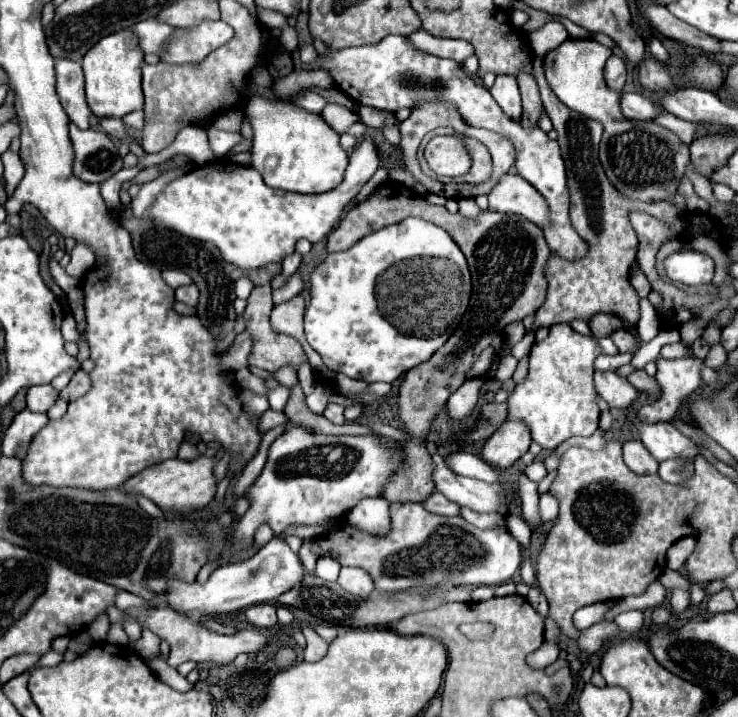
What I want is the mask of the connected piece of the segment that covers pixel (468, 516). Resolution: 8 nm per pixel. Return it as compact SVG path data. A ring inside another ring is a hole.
M462 509L460 513L468 523L480 527L480 529L506 529L506 519L496 517L494 513L472 513L470 509Z

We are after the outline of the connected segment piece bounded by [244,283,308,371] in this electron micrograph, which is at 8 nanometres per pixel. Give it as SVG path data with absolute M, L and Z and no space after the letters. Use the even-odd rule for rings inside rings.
M266 283L266 285L254 287L250 297L248 297L248 305L244 309L246 329L248 329L248 333L252 335L252 341L254 341L254 349L252 349L248 361L250 361L252 367L260 367L260 369L266 369L266 371L278 371L284 365L290 365L290 367L298 369L302 363L308 361L308 357L306 357L306 353L304 353L298 339L272 331L270 311L272 311L272 285ZM246 311L248 311L248 315L246 315Z

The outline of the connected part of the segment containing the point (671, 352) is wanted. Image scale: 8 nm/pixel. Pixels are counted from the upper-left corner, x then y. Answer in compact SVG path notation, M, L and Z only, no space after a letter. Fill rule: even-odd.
M672 343L672 345L664 345L660 351L660 357L664 359L680 359L686 357L690 353L690 349L684 343Z

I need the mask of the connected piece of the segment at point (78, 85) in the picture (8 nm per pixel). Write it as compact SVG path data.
M56 61L56 91L68 119L78 129L88 129L92 111L86 103L84 75L78 61Z

